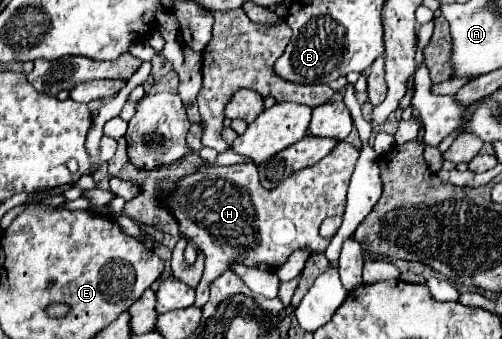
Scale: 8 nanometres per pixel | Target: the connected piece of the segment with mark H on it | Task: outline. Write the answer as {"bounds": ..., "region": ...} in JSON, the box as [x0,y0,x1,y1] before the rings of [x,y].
{"bounds":[158,141,360,309],"region":[[[342,141],[330,155],[318,161],[318,165],[290,175],[272,191],[260,185],[258,167],[254,167],[254,163],[240,163],[200,169],[180,179],[172,193],[162,193],[158,199],[174,213],[174,219],[178,219],[180,235],[198,245],[206,255],[204,277],[196,289],[194,307],[202,309],[208,303],[210,281],[222,275],[232,261],[240,261],[248,267],[256,267],[258,263],[280,267],[300,247],[324,253],[331,238],[319,235],[320,223],[326,217],[342,215],[346,207],[346,187],[358,155],[360,151],[356,147]]]}

